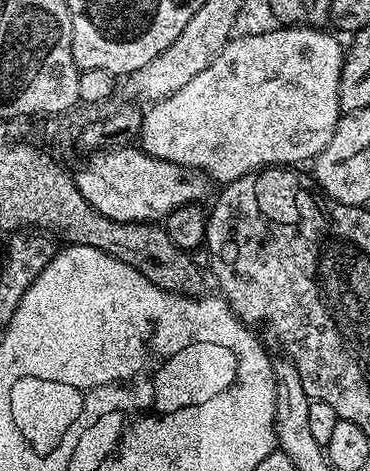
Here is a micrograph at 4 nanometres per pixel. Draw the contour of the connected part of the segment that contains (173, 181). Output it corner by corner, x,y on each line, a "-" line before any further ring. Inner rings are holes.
139,146
95,150
73,175
77,190
105,218
126,224
150,224
166,221
173,210
186,204
198,204
212,195
213,181
206,172
165,162
150,156

